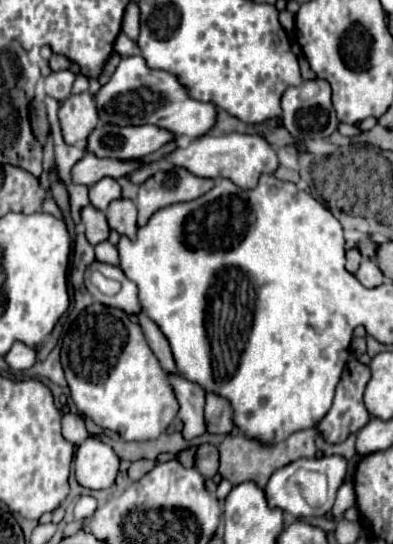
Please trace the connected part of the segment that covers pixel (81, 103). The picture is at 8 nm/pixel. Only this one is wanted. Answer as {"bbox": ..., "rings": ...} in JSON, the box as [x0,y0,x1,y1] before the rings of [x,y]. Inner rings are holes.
{"bbox":[59,91,99,145],"rings":[[[85,91],[81,95],[67,97],[59,107],[59,121],[61,121],[63,137],[69,145],[75,145],[77,141],[85,141],[87,135],[99,123],[99,113],[93,95]]]}

